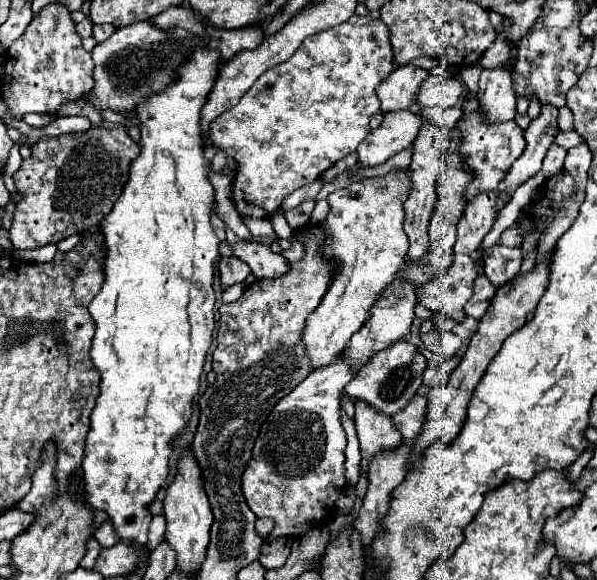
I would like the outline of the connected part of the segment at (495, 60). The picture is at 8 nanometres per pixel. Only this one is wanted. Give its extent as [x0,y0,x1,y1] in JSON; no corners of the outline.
[481,29,509,67]

